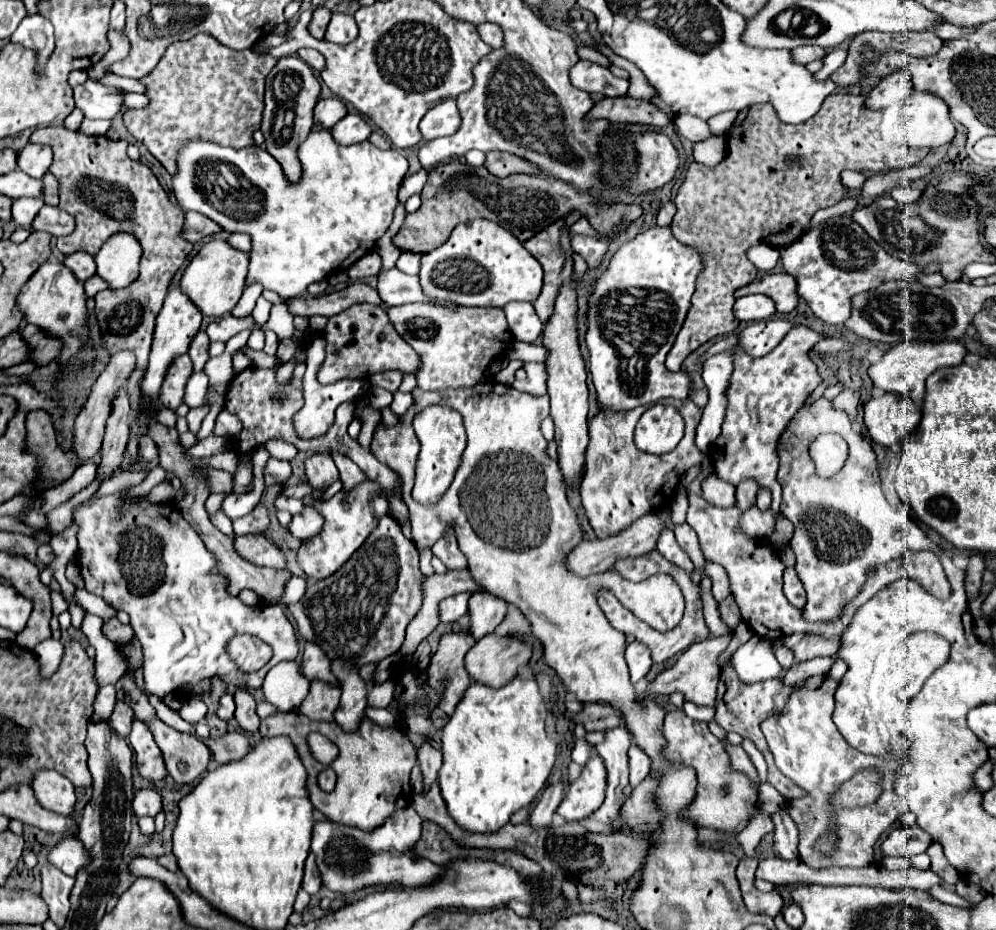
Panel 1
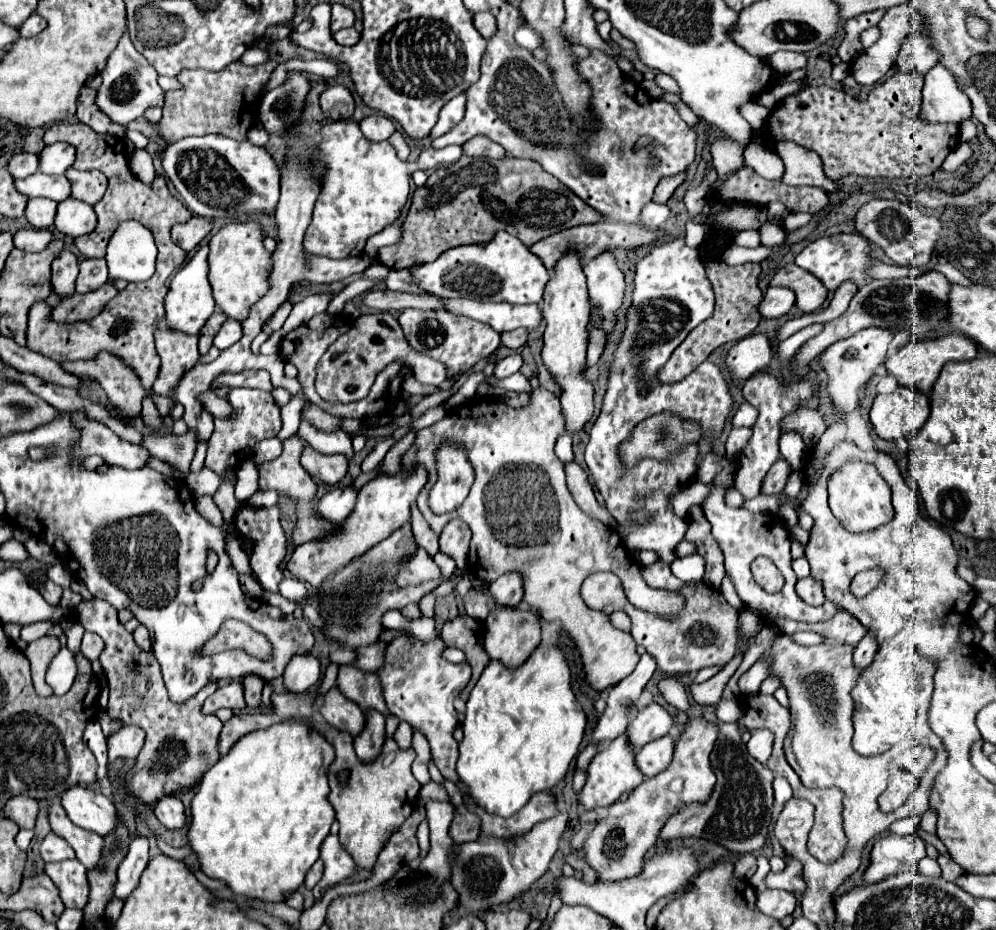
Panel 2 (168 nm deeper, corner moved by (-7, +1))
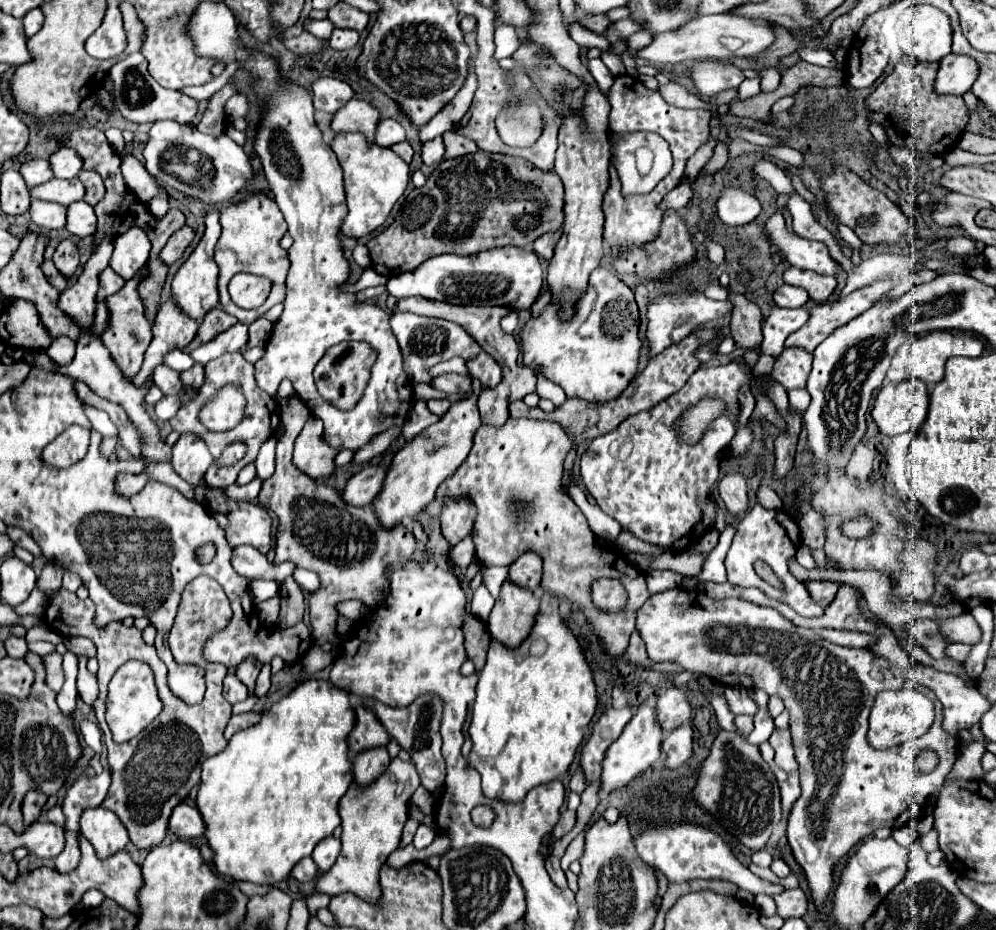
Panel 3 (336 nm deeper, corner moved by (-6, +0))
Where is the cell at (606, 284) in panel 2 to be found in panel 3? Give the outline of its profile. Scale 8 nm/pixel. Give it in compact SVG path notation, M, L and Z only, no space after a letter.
M599 267L591 273L587 291L575 303L573 317L563 321L559 313L559 305L549 303L539 317L531 317L519 331L523 363L563 387L567 397L595 405L621 397L637 377L641 357L639 309L633 291L613 271Z

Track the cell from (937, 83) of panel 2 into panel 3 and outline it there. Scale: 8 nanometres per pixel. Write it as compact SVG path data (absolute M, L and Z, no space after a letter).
M949 53L941 59L941 67L935 81L935 91L939 95L963 95L975 83L979 75L979 65L973 57Z

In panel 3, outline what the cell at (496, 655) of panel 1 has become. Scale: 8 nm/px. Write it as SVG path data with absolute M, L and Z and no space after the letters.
M505 581L487 621L491 637L503 641L509 647L521 645L535 623L537 611L539 597L533 591Z

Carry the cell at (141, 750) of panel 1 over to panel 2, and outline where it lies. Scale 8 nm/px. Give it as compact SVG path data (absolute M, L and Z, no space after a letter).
M93 598L82 601L72 611L71 616L75 622L80 622L86 631L102 636L106 642L106 648L100 654L100 664L104 668L110 688L108 714L112 718L118 718L118 714L128 714L128 724L136 724L146 732L146 744L126 780L128 790L140 796L146 804L150 804L150 808L154 808L156 800L160 800L162 796L170 796L172 792L184 786L194 786L196 778L208 768L212 768L212 764L216 764L216 760L220 758L216 740L222 722L214 714L200 714L202 702L218 686L214 682L206 684L194 698L182 704L172 702L164 688L156 658L152 656L152 652L142 652L134 644L132 634L126 632L124 626L118 622L116 608L112 608L102 599Z

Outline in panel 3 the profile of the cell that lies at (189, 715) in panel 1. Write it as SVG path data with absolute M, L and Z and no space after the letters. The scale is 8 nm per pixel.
M229 673L225 679L223 679L223 697L229 701L229 703L237 703L237 701L243 701L249 697L249 689L233 675Z

